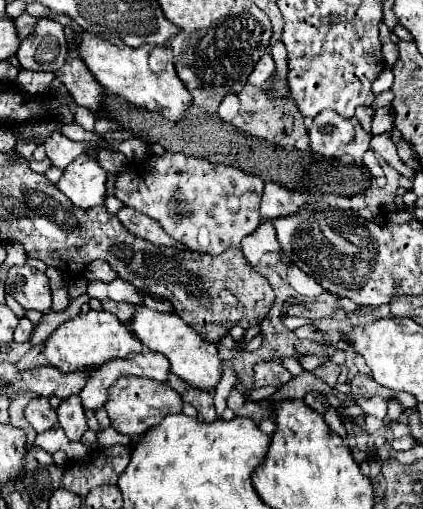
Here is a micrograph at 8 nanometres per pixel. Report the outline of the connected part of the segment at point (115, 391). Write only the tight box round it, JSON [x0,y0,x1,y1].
[104,376,182,436]

